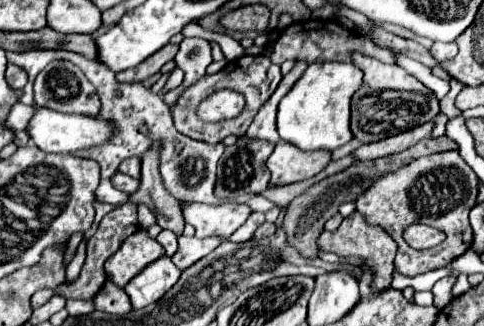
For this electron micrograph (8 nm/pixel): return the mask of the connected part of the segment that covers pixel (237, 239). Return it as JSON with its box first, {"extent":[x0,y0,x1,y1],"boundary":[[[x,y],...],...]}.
{"extent":[229,213,265,243],"boundary":[[[251,213],[251,217],[237,229],[237,233],[233,233],[231,237],[229,237],[229,241],[233,241],[233,243],[243,243],[243,241],[249,241],[251,237],[253,237],[253,233],[255,233],[255,229],[261,225],[265,221],[265,213]]]}

